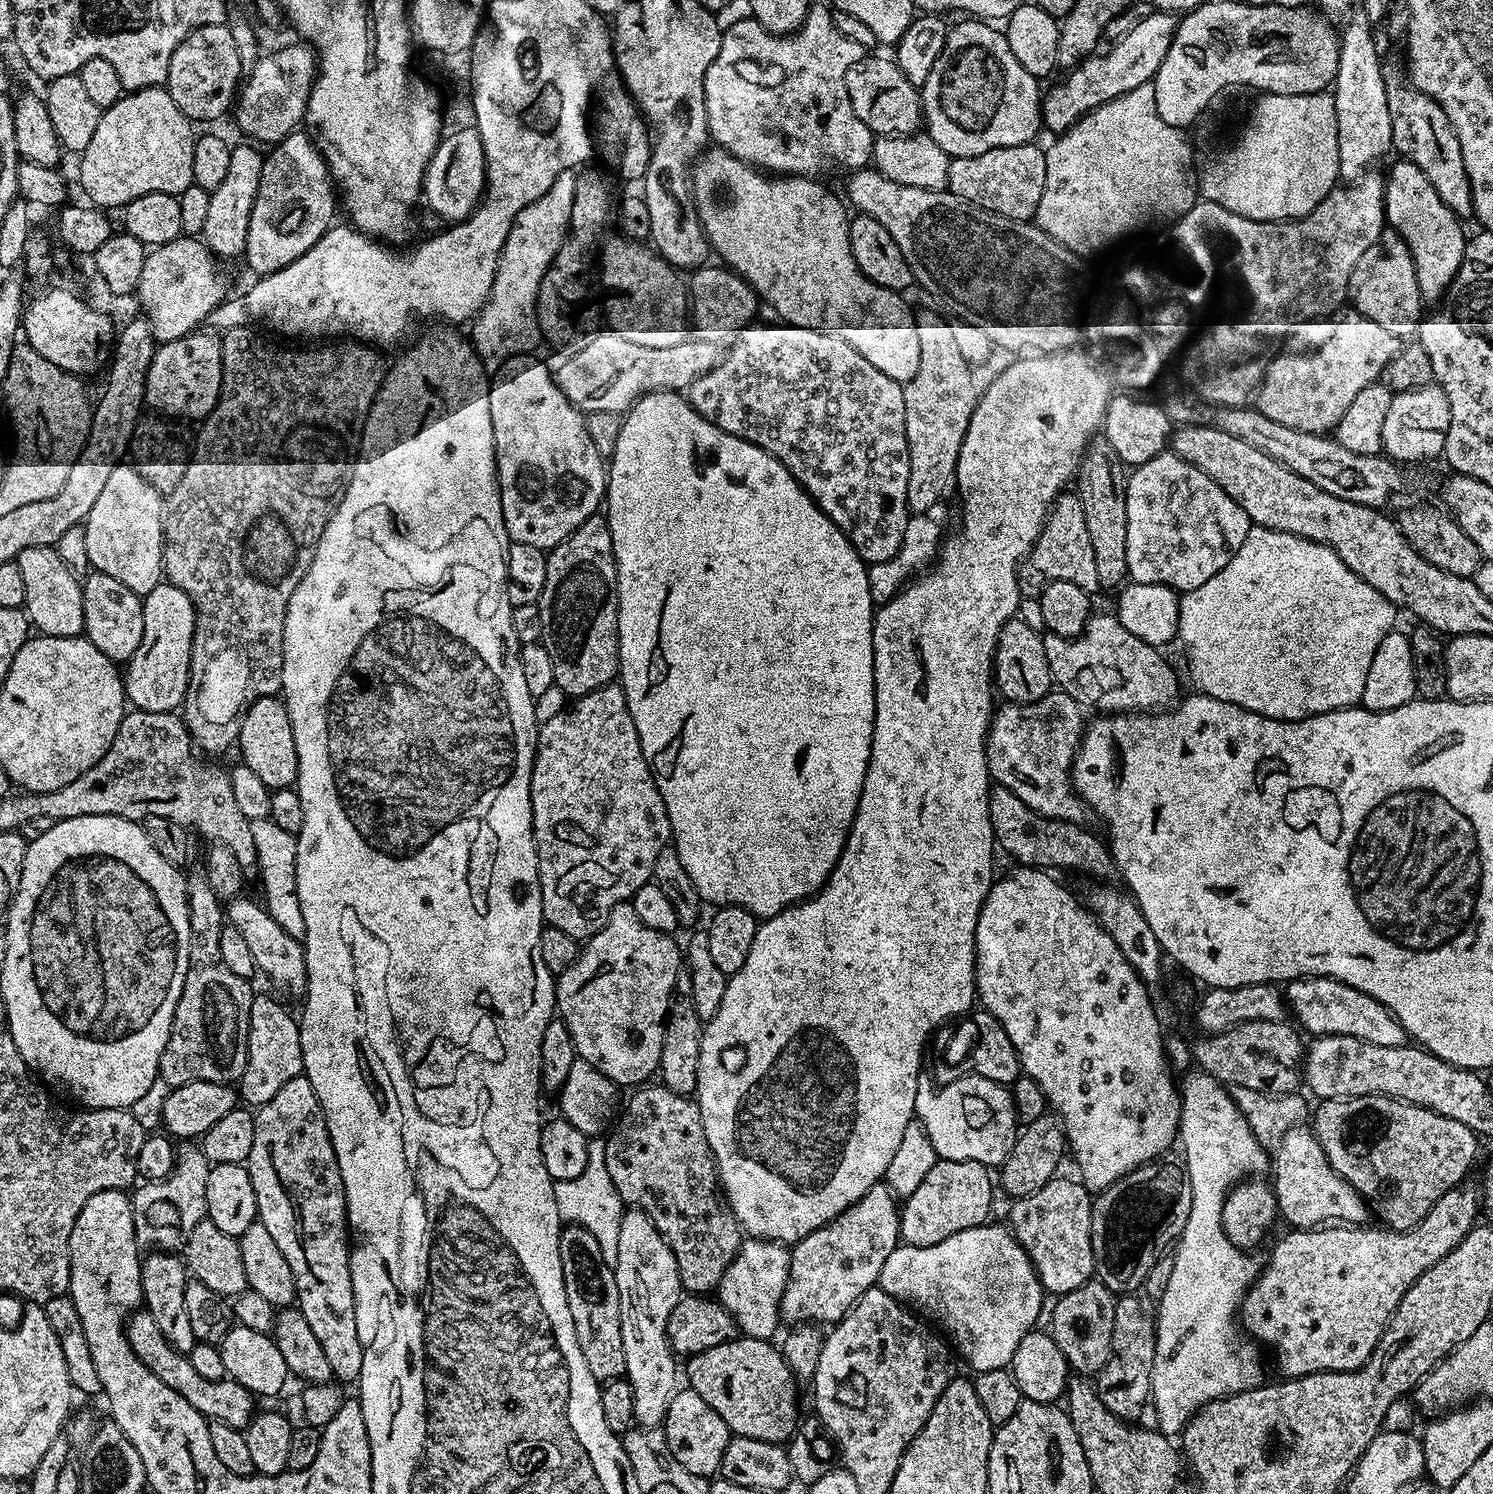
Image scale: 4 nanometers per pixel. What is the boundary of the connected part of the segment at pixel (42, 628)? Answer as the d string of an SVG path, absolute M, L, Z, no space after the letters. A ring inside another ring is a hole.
M34 546L30 550L22 550L22 554L15 559L18 570L22 570L22 579L26 585L26 598L24 599L24 611L30 621L31 627L37 633L45 636L57 636L58 638L70 638L78 636L84 630L84 615L82 614L82 594L84 586L81 577L73 574L58 558L55 547L43 548Z

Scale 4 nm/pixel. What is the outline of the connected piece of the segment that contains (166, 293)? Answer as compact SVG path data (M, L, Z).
M181 234L174 242L166 242L149 251L134 300L145 312L141 313L148 321L153 340L165 344L192 335L207 321L208 315L224 303L229 295L228 276L216 268L216 264L217 257L209 251L203 239L194 236Z

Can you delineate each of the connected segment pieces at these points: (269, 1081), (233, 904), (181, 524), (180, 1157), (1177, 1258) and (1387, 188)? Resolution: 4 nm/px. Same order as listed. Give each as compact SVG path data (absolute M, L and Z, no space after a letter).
M253 995L250 1006L246 1070L238 1081L239 1099L248 1106L259 1106L270 1102L270 1098L274 1098L274 1094L278 1094L278 1090L282 1090L282 1086L290 1082L290 1078L301 1075L304 1071L302 1038L297 1017L295 1015L292 1017L275 1000L277 997L272 996Z
M233 898L226 904L226 920L234 929L242 933L242 938L249 948L250 954L254 954L254 962L257 969L277 988L277 993L285 992L288 996L303 997L308 990L308 975L306 974L306 958L304 957L304 945L301 941L290 938L278 922L268 913L267 907L259 899L244 900L245 898Z
M251 327L229 328L223 333L220 341L222 350L222 386L220 387L220 397L210 415L203 417L199 425L200 433L194 436L194 447L190 452L190 459L186 466L186 474L182 474L182 482L178 482L178 487L164 501L164 571L167 583L178 586L190 598L190 602L196 607L196 625L194 626L194 642L192 643L192 669L190 670L190 682L188 683L188 693L182 705L182 719L184 725L188 727L188 732L192 735L192 742L201 753L207 754L212 758L220 758L228 747L235 745L240 738L240 717L244 714L244 709L253 704L259 696L275 696L282 689L282 638L284 637L284 623L286 622L286 610L298 582L306 574L310 562L316 553L318 538L322 538L322 530L326 522L332 517L333 510L340 505L340 499L344 497L344 492L348 489L348 483L352 477L352 467L356 464L356 458L360 450L360 437L364 434L364 423L368 421L368 412L372 409L372 404L376 401L376 393L384 387L386 379L386 363L380 356L375 356L373 349L363 342L328 342L323 346L300 346L304 348L275 348L272 344L267 344L260 336L255 336L251 332Z
M184 1142L179 1145L176 1162L168 1177L141 1183L131 1193L136 1238L141 1245L149 1244L149 1249L166 1252L183 1249L186 1238L190 1238L190 1230L194 1230L194 1226L198 1226L198 1222L205 1219L208 1211L206 1182L209 1167L208 1159L199 1147L195 1143Z
M1188 1070L1183 1073L1184 1077L1179 1077L1178 1087L1180 1090L1180 1131L1178 1133L1179 1147L1184 1147L1184 1157L1182 1163L1188 1169L1188 1177L1190 1178L1190 1194L1192 1201L1190 1202L1190 1218L1186 1218L1186 1226L1182 1230L1179 1240L1174 1245L1174 1270L1170 1273L1170 1282L1166 1286L1166 1290L1158 1297L1160 1304L1160 1312L1155 1313L1156 1318L1156 1353L1154 1354L1154 1366L1152 1367L1152 1395L1150 1397L1151 1407L1156 1407L1156 1420L1158 1430L1162 1435L1169 1438L1176 1438L1184 1431L1184 1425L1204 1407L1210 1400L1218 1400L1221 1396L1231 1396L1233 1392L1249 1392L1252 1388L1260 1387L1265 1379L1264 1368L1260 1365L1260 1356L1256 1353L1257 1345L1247 1342L1240 1348L1240 1332L1238 1327L1238 1309L1240 1303L1244 1301L1244 1295L1248 1293L1256 1277L1258 1275L1258 1264L1256 1268L1256 1260L1245 1249L1234 1246L1234 1242L1230 1242L1224 1233L1222 1226L1222 1210L1229 1192L1236 1185L1247 1178L1256 1178L1261 1174L1267 1173L1270 1168L1270 1152L1269 1149L1262 1147L1258 1142L1258 1138L1254 1138L1254 1130L1250 1126L1250 1122L1246 1122L1246 1118L1238 1106L1232 1100L1231 1091L1219 1080L1215 1080L1210 1074L1199 1070Z
M1400 158L1397 164L1393 166L1389 172L1386 172L1386 183L1384 186L1384 215L1386 224L1391 231L1396 232L1406 242L1406 246L1410 250L1410 254L1414 258L1414 270L1418 278L1418 290L1420 291L1420 299L1425 305L1435 305L1437 301L1443 297L1448 291L1450 282L1458 274L1458 266L1462 266L1462 258L1464 257L1464 246L1466 243L1466 235L1464 236L1464 228L1461 217L1454 214L1454 210L1450 210L1450 206L1446 206L1446 202L1442 202L1442 198L1438 198L1438 190L1434 190L1434 186L1430 186L1426 174L1422 174L1422 170L1418 170L1418 166L1414 166L1414 162Z

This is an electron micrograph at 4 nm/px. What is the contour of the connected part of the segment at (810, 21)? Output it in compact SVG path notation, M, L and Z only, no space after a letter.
M813 3L800 30L779 37L778 42L773 42L754 19L738 22L722 32L718 58L710 62L710 70L704 75L708 134L719 147L769 174L820 178L832 167L869 167L874 134L854 114L850 94L846 94L846 70L864 57L866 49L838 30L832 13L831 7Z

